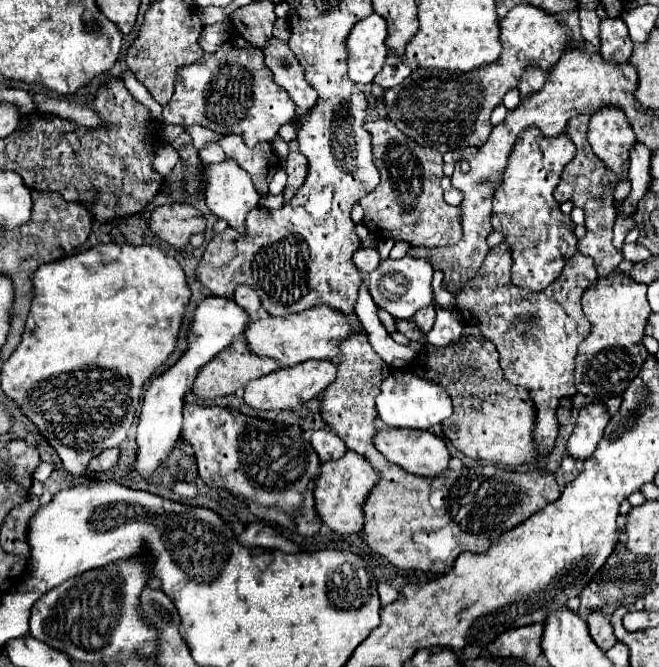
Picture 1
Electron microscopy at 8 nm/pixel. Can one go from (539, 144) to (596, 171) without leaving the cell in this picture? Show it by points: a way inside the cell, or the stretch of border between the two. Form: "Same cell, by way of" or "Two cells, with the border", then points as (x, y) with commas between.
Two cells, with the border (560, 203), (554, 198), (554, 192), (560, 183), (564, 168), (575, 158), (577, 150), (575, 140), (571, 139), (566, 132)

